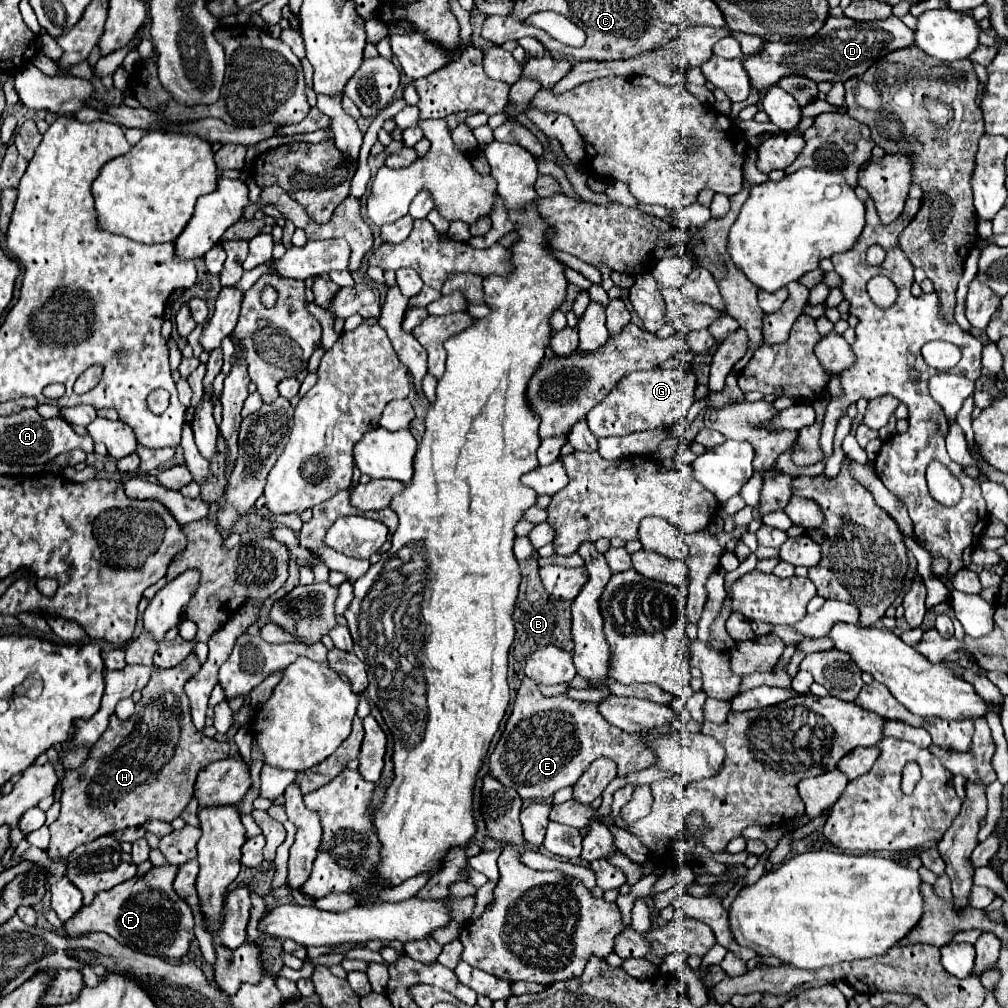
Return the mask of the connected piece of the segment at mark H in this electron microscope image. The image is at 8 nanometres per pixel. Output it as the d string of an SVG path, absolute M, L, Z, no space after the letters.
M196 651L190 653L180 665L162 669L154 665L154 675L150 677L148 685L142 689L142 699L136 703L136 711L128 719L118 719L116 715L110 717L110 725L102 739L90 749L88 759L78 769L66 769L62 779L62 809L60 817L50 825L50 847L48 847L48 859L66 859L76 847L94 841L96 837L108 835L118 829L126 827L140 827L148 819L158 821L174 821L180 817L180 813L186 809L186 805L192 801L192 789L196 775L206 765L226 759L230 755L230 745L206 737L202 731L194 729L188 697L184 695L184 683L198 673L200 661L196 657Z

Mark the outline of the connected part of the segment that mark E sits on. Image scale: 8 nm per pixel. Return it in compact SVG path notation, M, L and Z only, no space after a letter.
M524 677L522 685L518 689L518 695L514 699L512 715L500 735L500 741L494 749L494 753L490 755L490 775L496 777L502 785L516 789L522 799L548 799L558 789L574 785L578 781L578 777L588 769L588 765L598 757L610 757L612 761L616 761L620 775L628 775L632 771L642 771L654 763L654 753L644 743L640 743L640 739L636 735L622 733L618 727L610 725L598 713L596 703L582 701L582 709L580 709L580 701L572 701L564 695L544 697L540 693L538 685L534 681L530 681L530 677Z

